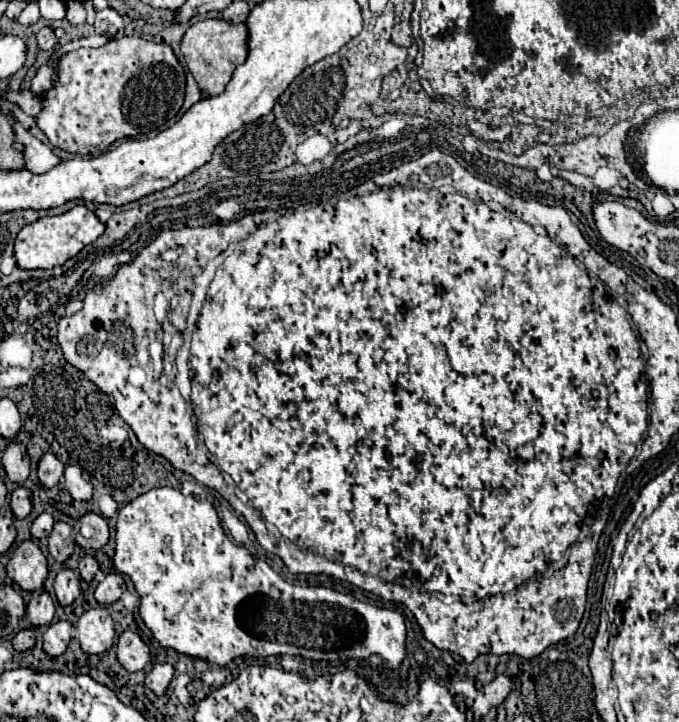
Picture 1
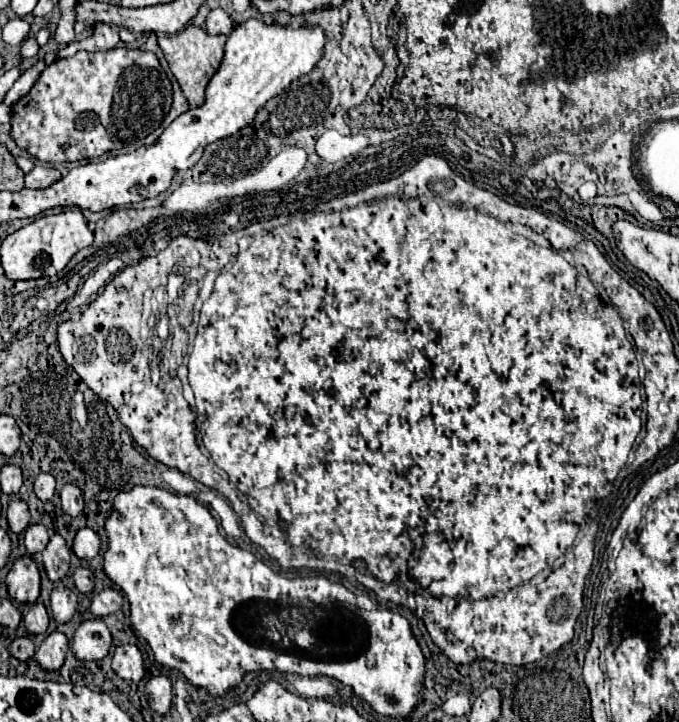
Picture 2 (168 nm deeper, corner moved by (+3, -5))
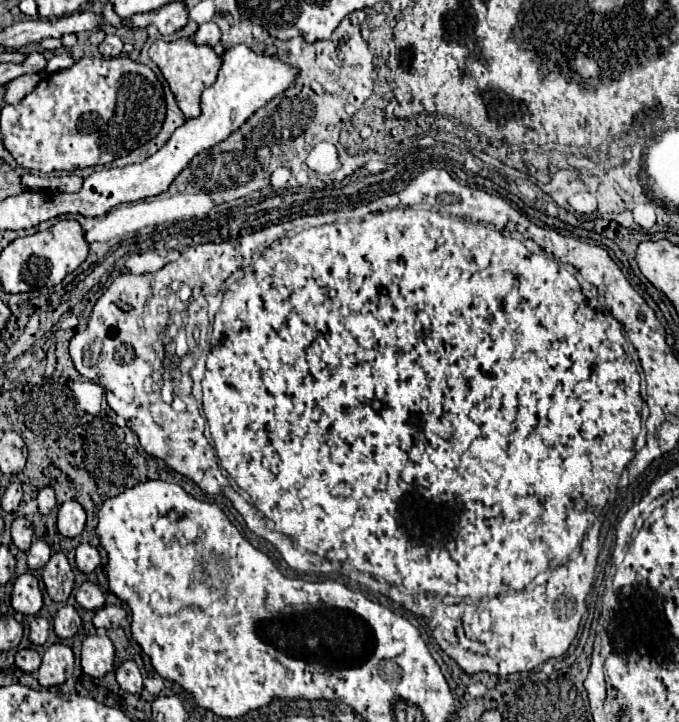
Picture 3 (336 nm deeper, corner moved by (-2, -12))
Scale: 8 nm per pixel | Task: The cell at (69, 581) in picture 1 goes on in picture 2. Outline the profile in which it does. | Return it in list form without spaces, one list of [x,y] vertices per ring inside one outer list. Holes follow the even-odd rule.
[[[55,587],[51,593],[51,611],[57,623],[65,623],[77,609],[77,595],[67,587]]]

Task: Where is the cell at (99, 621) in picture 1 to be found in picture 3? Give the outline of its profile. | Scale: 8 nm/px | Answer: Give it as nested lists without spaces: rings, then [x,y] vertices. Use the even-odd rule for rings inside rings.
[[[106,634],[88,636],[82,642],[82,670],[92,678],[102,678],[114,668],[114,646]]]

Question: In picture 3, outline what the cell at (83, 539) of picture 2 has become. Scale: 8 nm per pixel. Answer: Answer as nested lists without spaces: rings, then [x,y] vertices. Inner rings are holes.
[[[80,544],[76,548],[76,566],[80,572],[84,574],[90,574],[96,570],[96,566],[100,564],[100,554],[94,546],[90,544]]]

